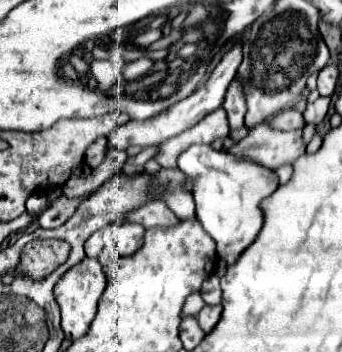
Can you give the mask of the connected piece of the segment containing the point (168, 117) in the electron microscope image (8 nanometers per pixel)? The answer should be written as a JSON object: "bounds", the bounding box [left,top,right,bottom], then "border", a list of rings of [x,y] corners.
{"bounds":[107,43,243,151],"border":[[[235,43],[235,45],[223,55],[223,59],[219,61],[219,65],[209,73],[209,79],[207,79],[199,89],[195,89],[189,97],[173,103],[173,105],[167,107],[165,111],[157,113],[155,117],[149,117],[147,121],[129,121],[129,123],[117,127],[117,129],[107,137],[107,139],[109,139],[107,149],[109,149],[109,151],[111,151],[111,149],[123,149],[123,151],[125,151],[125,149],[131,147],[131,145],[139,145],[141,149],[145,149],[145,147],[149,147],[149,145],[159,145],[159,143],[163,143],[165,139],[175,137],[175,135],[191,129],[193,125],[197,125],[207,113],[211,113],[211,111],[215,111],[217,107],[223,105],[227,87],[229,87],[229,83],[233,81],[233,77],[235,77],[235,73],[237,73],[237,67],[241,65],[241,59],[243,59],[241,43]]]}

